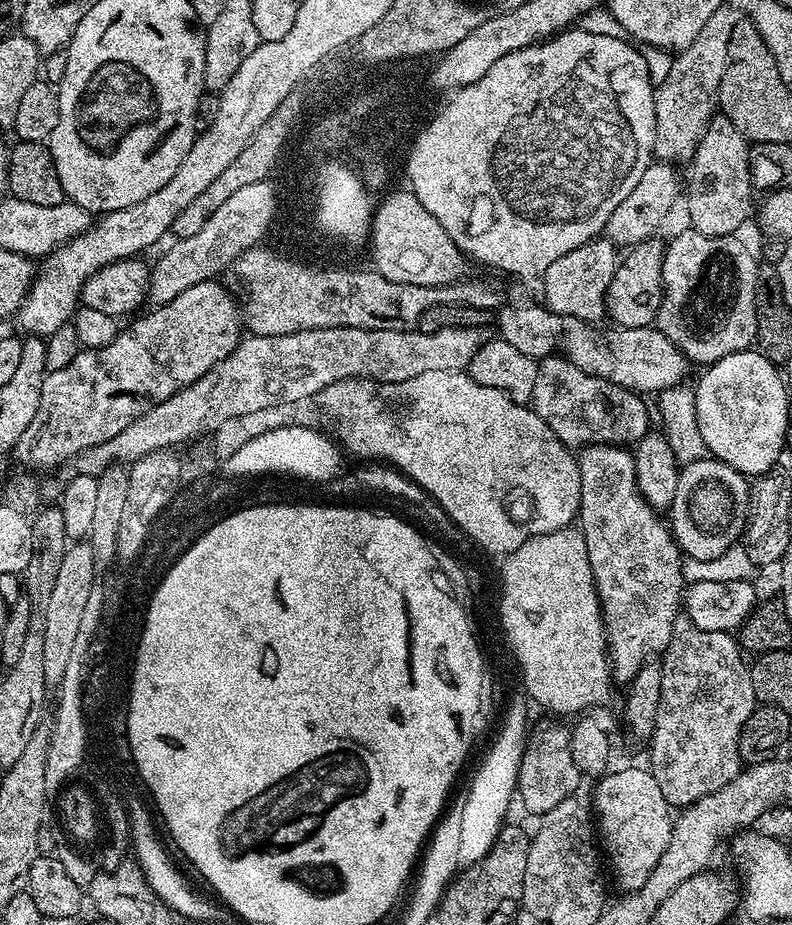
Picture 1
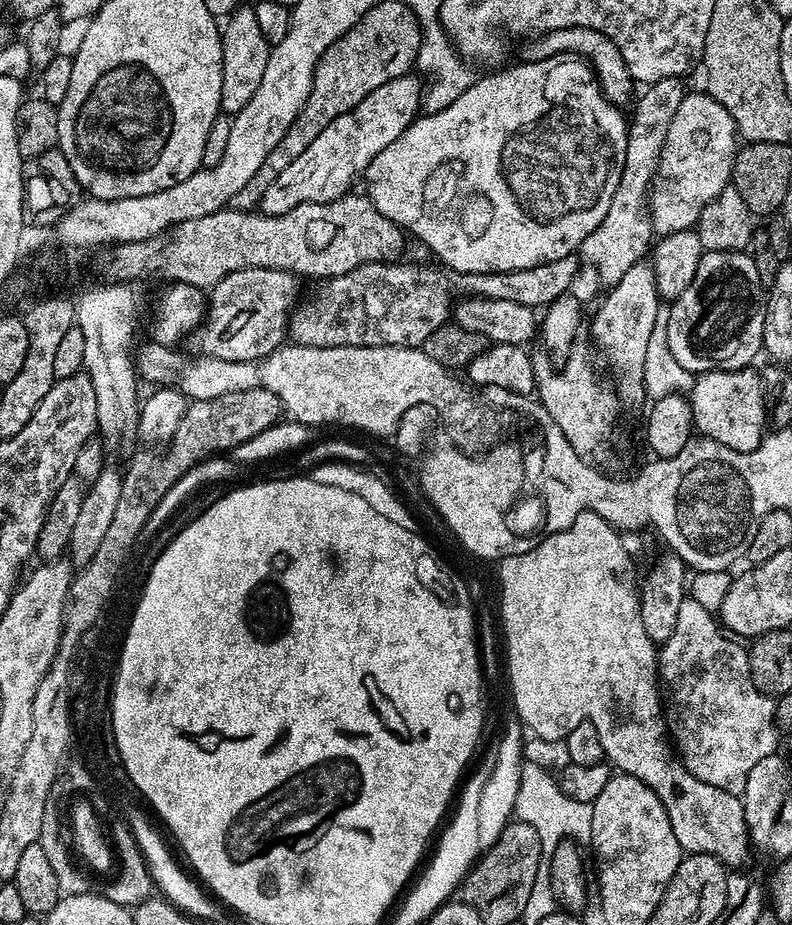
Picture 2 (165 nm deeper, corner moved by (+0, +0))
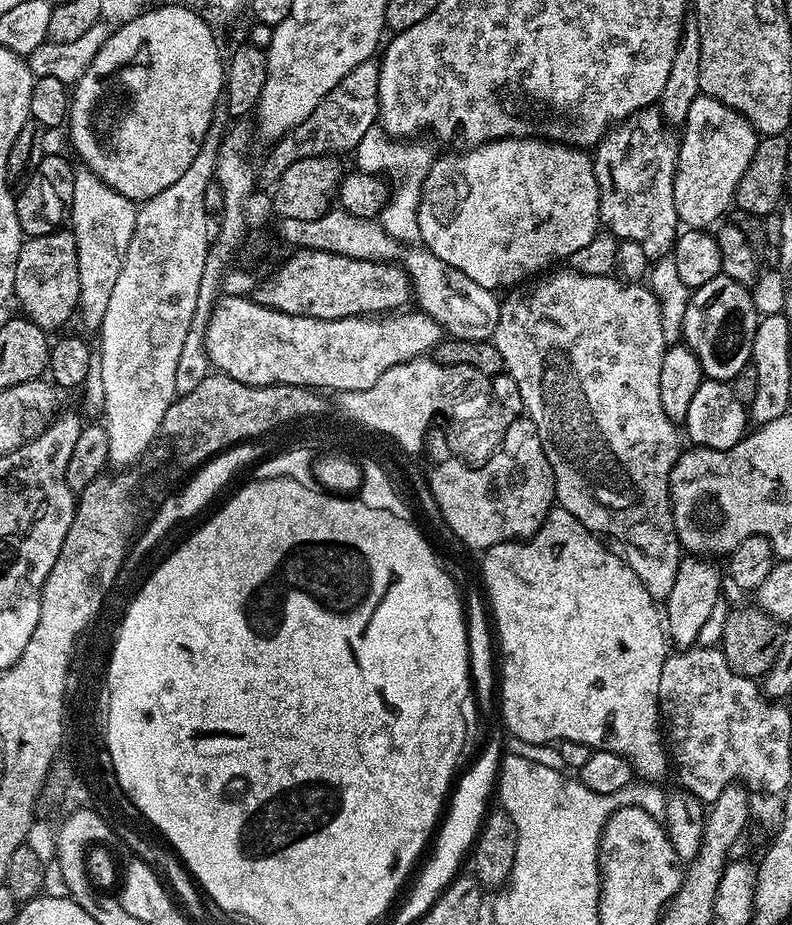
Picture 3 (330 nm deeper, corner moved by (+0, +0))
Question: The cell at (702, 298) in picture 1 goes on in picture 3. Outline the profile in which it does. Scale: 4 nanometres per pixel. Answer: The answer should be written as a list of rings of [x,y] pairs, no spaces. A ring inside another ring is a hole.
[[[721,274],[689,295],[682,340],[698,358],[707,379],[732,382],[743,368],[745,371],[749,367],[758,311],[748,292],[745,285]]]

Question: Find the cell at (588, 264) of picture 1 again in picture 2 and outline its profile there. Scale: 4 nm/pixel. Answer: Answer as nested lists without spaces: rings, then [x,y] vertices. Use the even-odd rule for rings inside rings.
[[[679,76],[662,78],[647,85],[643,89],[644,93],[635,97],[628,126],[626,166],[622,166],[618,190],[614,190],[614,198],[610,198],[610,210],[606,210],[606,218],[602,218],[600,225],[584,239],[578,249],[579,259],[596,271],[597,278],[604,286],[616,284],[622,274],[626,274],[626,270],[630,270],[630,266],[639,260],[645,259],[653,247],[654,233],[652,220],[648,216],[648,193],[660,165],[666,132],[670,130],[670,122],[674,122],[674,114],[677,113],[678,106],[682,106],[682,98],[686,94],[684,82]]]

